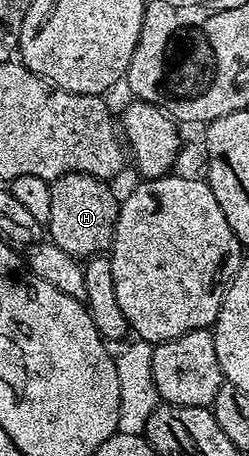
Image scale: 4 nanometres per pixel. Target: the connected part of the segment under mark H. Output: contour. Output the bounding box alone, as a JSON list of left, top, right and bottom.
[45,173,120,259]

